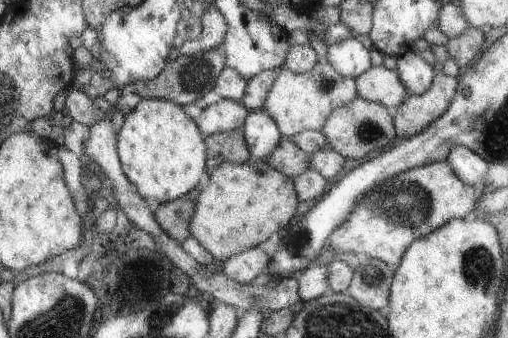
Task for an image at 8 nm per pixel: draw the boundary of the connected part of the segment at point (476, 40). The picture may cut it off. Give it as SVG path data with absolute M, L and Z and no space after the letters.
M468 27L459 36L449 39L447 51L462 69L466 69L473 64L475 58L482 54L484 34L481 28Z

